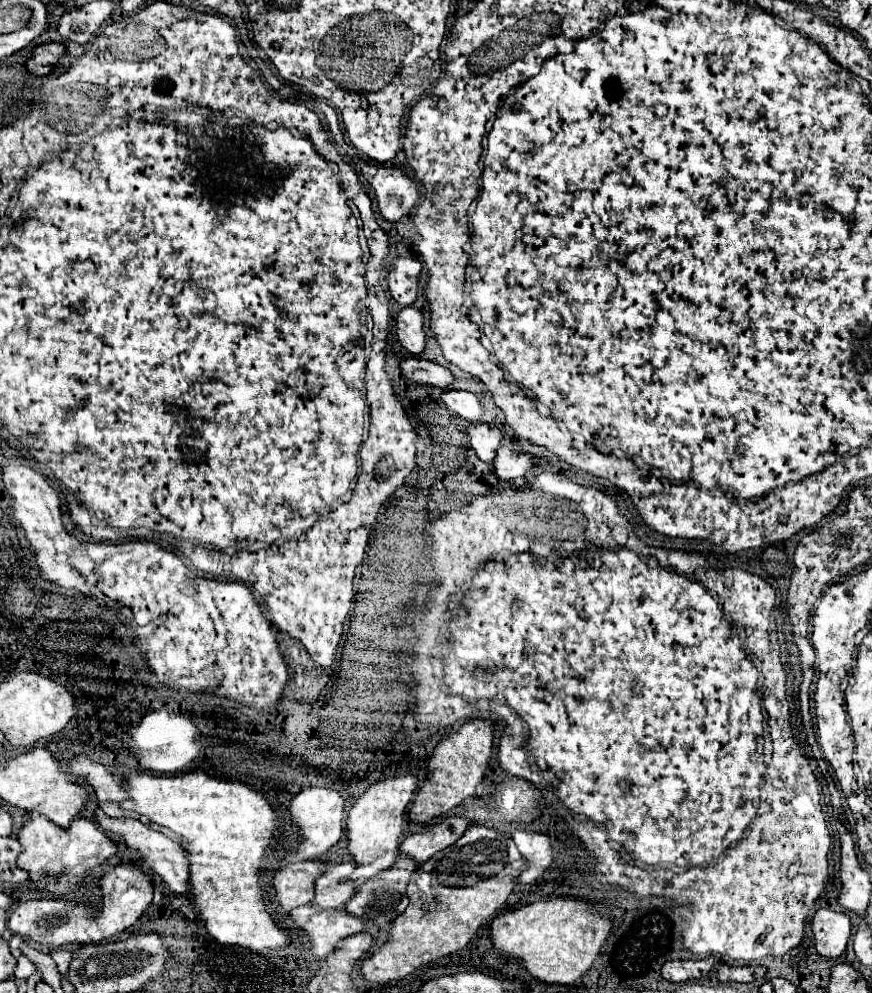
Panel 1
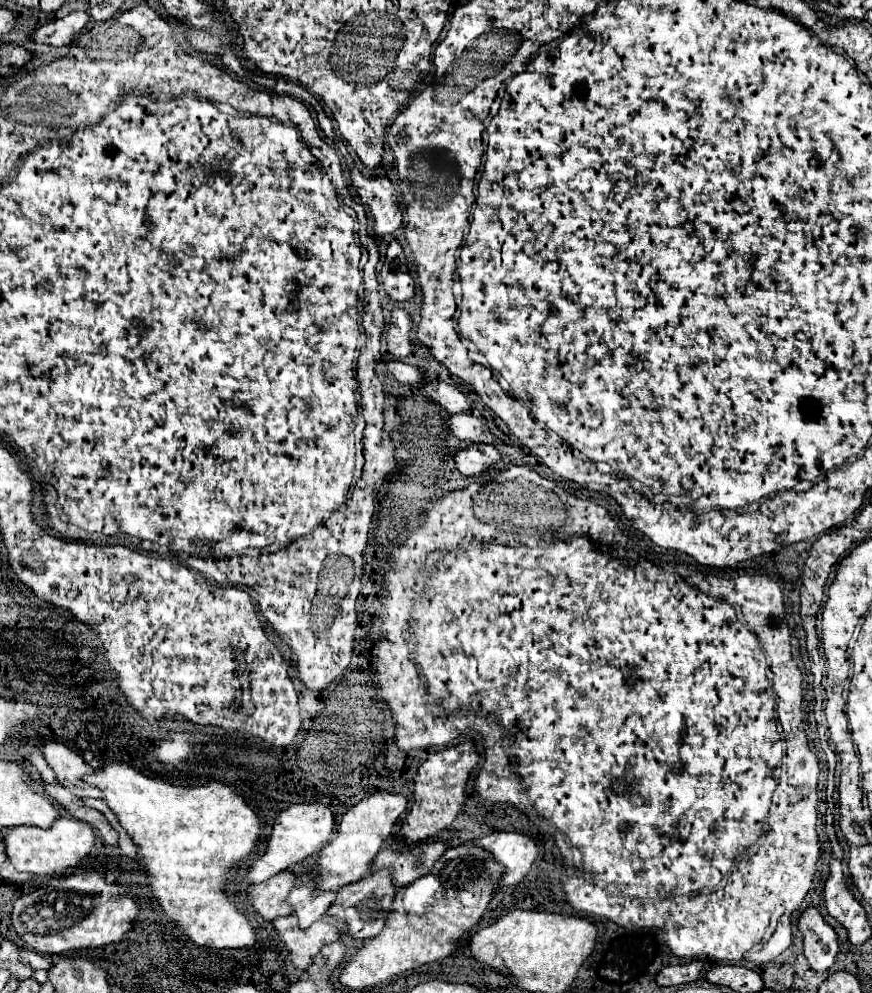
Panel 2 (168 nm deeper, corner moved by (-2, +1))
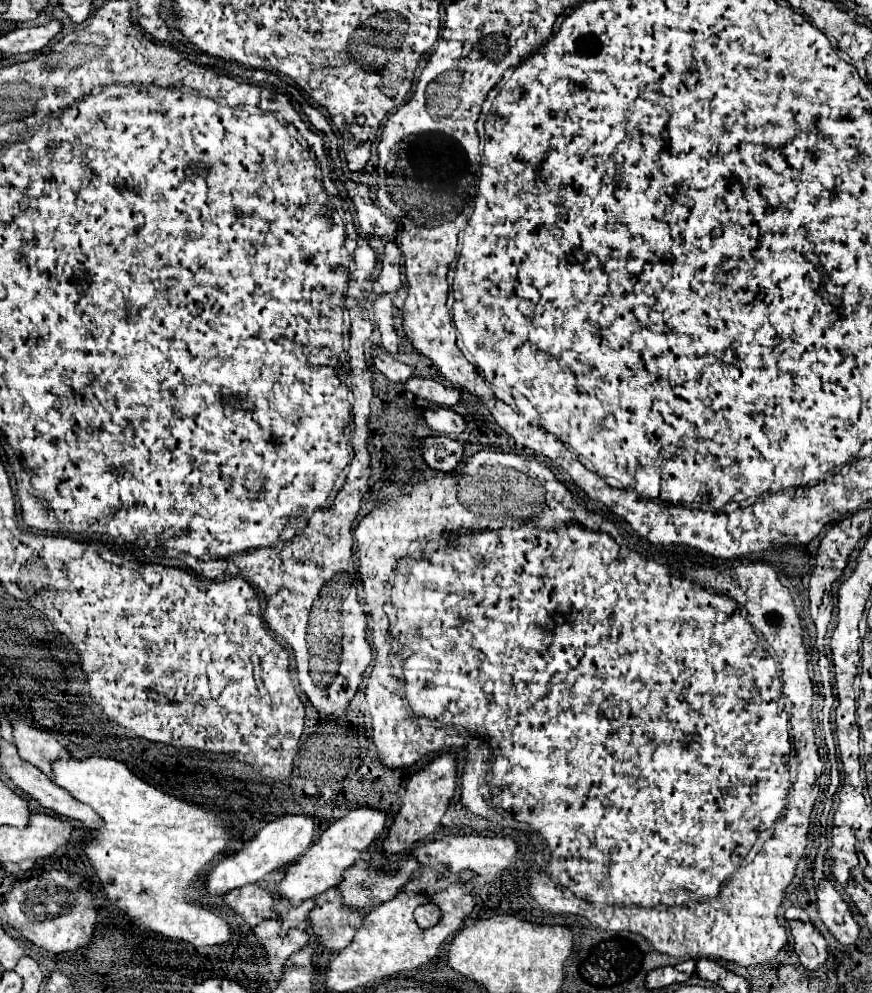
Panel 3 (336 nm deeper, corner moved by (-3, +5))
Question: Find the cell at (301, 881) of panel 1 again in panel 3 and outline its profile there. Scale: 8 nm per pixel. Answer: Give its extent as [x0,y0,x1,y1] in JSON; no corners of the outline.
[224,884,276,926]

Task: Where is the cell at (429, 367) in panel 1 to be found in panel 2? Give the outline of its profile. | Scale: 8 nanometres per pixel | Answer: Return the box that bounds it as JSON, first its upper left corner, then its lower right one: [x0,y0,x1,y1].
[387,360,423,384]

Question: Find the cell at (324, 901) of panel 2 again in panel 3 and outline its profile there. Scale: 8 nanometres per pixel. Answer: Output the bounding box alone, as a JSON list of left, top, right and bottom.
[280,898,316,930]

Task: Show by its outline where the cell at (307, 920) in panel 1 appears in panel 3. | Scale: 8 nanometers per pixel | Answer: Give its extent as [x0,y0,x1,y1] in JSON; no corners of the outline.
[254,918,312,968]

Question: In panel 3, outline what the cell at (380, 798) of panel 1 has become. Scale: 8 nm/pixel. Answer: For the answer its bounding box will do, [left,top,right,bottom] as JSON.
[278,806,388,906]

